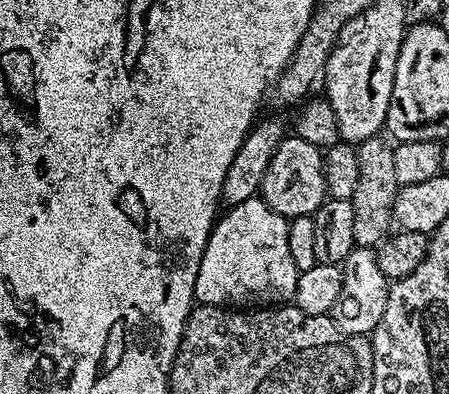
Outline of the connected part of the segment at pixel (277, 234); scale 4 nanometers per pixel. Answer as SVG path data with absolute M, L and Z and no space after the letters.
M257 197L228 207L217 218L206 241L198 277L194 285L195 302L205 307L267 309L284 305L295 296L300 272L290 257L289 220Z

